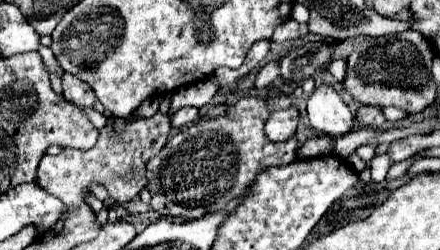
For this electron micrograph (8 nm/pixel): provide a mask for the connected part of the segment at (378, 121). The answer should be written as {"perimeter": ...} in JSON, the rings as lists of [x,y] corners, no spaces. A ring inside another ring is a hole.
{"perimeter":[[[361,107],[357,113],[357,121],[363,127],[371,127],[371,129],[379,129],[387,119],[383,115],[383,111],[379,107]]]}

